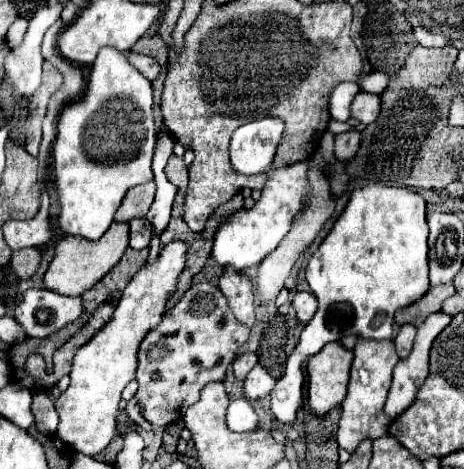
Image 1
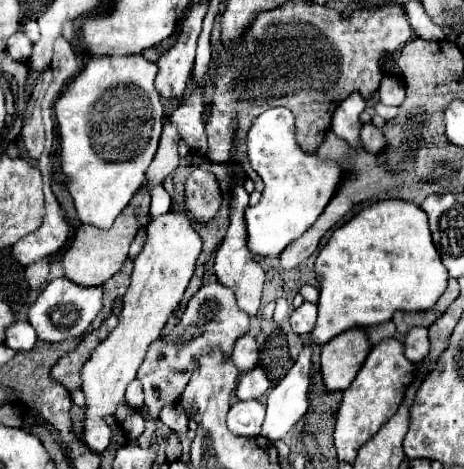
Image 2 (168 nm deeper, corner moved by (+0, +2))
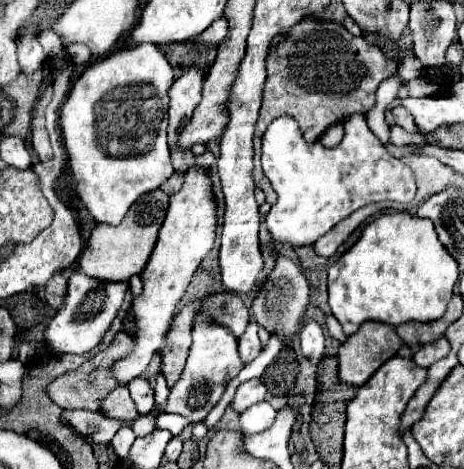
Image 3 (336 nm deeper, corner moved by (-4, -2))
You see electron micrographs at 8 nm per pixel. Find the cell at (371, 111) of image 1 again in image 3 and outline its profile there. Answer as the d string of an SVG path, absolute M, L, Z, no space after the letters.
M394 106L392 108L392 116L396 120L398 126L402 126L406 132L416 132L416 124L414 124L414 118L408 114L408 110L404 110L402 106Z

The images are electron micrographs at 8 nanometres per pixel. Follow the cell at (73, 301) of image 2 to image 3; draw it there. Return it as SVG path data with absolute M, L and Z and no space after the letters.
M80 272L70 276L62 306L56 310L56 314L50 318L50 322L44 328L44 340L48 350L52 354L68 354L68 352L84 354L92 350L102 340L118 308L122 306L126 290L128 290L128 284L124 282L100 282Z

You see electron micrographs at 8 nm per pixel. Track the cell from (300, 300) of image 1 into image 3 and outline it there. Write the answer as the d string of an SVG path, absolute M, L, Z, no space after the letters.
M308 320L300 326L298 332L300 338L300 346L302 346L302 354L306 358L310 358L314 364L320 362L320 358L324 356L324 332L322 326L314 320Z

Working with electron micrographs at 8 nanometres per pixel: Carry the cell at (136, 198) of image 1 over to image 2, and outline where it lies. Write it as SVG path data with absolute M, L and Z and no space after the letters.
M170 118L164 122L164 130L162 130L162 138L160 138L160 146L156 150L156 156L148 168L148 184L146 188L154 188L156 184L162 184L164 178L176 170L178 166L178 142L180 142L180 134L178 130L170 124Z

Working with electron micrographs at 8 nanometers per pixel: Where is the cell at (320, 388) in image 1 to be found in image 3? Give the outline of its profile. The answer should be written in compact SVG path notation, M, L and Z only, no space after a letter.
M364 322L356 334L352 334L346 342L338 346L336 358L338 358L340 380L350 386L362 386L388 358L392 358L398 352L400 344L402 340L398 338L394 326L380 324L380 322Z

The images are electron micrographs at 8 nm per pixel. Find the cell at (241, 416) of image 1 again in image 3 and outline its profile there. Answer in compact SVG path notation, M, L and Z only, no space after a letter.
M266 400L258 402L240 414L240 432L244 436L258 434L258 432L270 428L274 418L276 418L276 410Z

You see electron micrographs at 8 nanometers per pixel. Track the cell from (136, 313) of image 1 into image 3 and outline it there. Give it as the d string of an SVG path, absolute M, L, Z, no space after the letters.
M192 166L186 172L186 180L182 188L170 196L170 206L166 212L166 220L158 232L156 246L150 254L146 268L142 270L142 294L132 302L132 314L136 322L134 348L124 358L116 360L110 366L110 376L116 378L118 384L126 386L130 380L138 378L150 364L152 356L162 348L170 322L176 314L178 304L182 302L186 288L198 270L204 256L212 250L216 238L216 214L218 208L212 202L212 176L208 170Z

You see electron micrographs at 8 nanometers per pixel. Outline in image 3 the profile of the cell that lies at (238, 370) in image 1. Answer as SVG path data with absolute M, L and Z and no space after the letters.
M250 324L248 330L238 338L238 352L244 364L252 362L262 352L262 344L258 338L258 324Z

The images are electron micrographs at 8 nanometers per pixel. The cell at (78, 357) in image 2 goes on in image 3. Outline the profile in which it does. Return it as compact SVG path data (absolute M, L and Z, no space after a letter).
M120 332L118 334L118 344L112 342L102 354L98 354L92 362L84 362L78 370L72 370L72 372L66 372L58 378L54 378L50 384L48 384L48 396L62 408L82 408L82 410L90 410L90 412L96 412L98 410L98 404L102 398L106 398L106 394L110 394L114 388L116 388L116 382L112 382L112 376L108 374L108 366L120 358L120 354L124 354L124 350L130 350L132 348L132 338L126 334L126 332Z

